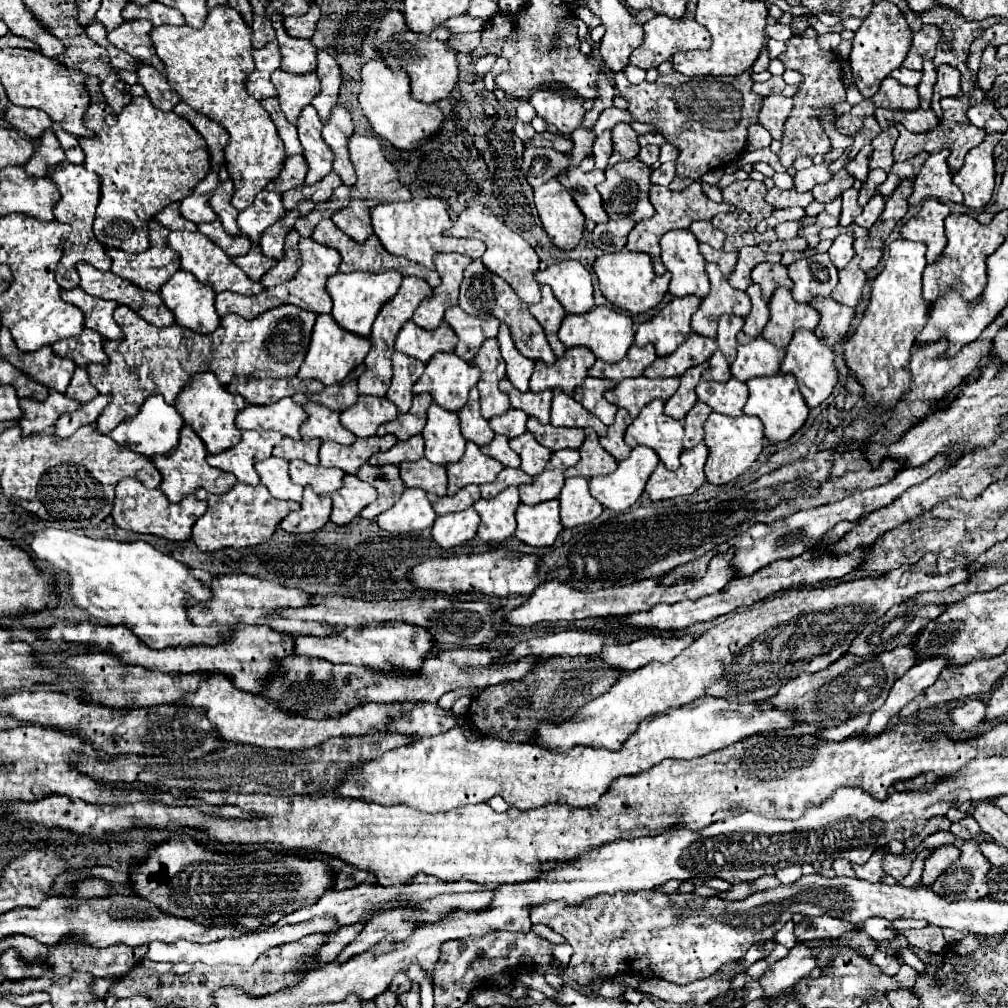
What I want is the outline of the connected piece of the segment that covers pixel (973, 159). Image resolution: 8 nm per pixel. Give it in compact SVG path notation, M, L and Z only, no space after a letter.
M1002 133L986 135L986 139L966 153L962 169L954 175L954 183L964 193L964 205L970 209L986 207L994 191L994 157L992 151Z

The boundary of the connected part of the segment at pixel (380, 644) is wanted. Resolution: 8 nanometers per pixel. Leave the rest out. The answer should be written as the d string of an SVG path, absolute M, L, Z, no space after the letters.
M368 625L368 627L346 627L334 637L296 637L296 653L308 657L320 657L330 663L348 663L368 667L372 671L386 671L386 667L400 669L406 673L418 673L424 659L436 649L436 641L424 627L416 625Z

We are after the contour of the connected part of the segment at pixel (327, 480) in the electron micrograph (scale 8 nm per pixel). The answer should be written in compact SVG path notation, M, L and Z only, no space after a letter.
M290 461L290 479L296 485L310 485L314 493L326 495L342 487L344 471L340 469L328 469L322 465L308 465L304 461Z

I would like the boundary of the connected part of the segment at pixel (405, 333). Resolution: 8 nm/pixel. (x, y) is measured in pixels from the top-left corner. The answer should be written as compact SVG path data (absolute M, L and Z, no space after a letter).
M408 321L396 337L396 351L428 363L436 353L450 353L456 347L456 333L442 323L436 331L424 331Z

